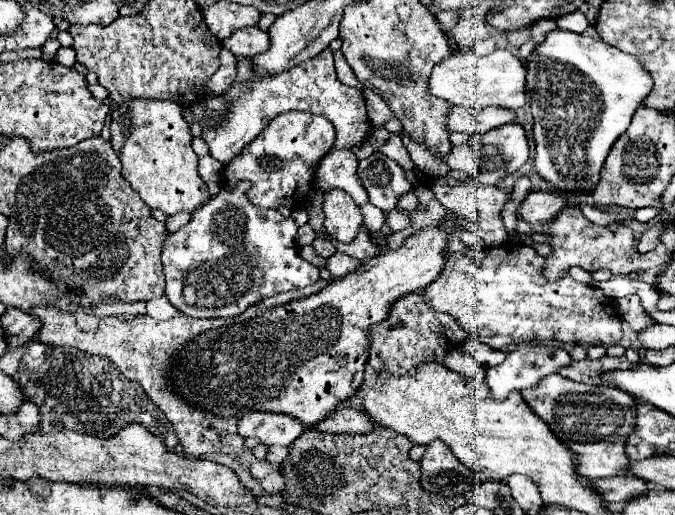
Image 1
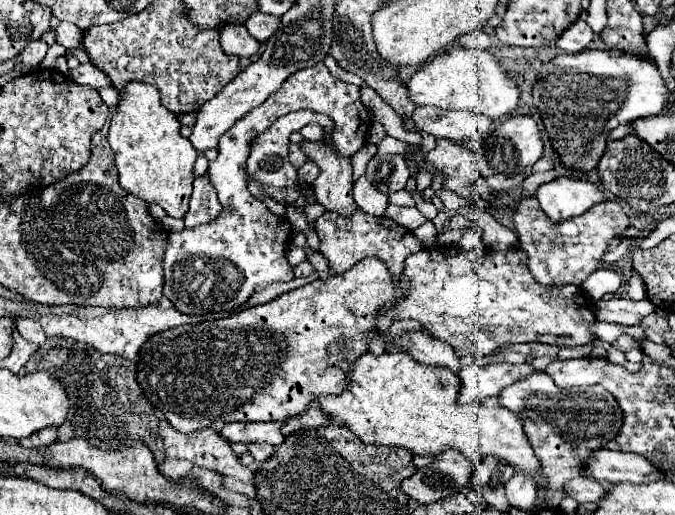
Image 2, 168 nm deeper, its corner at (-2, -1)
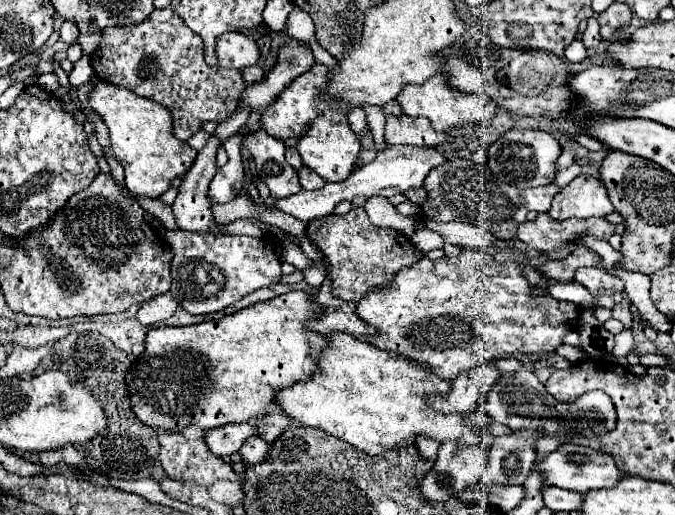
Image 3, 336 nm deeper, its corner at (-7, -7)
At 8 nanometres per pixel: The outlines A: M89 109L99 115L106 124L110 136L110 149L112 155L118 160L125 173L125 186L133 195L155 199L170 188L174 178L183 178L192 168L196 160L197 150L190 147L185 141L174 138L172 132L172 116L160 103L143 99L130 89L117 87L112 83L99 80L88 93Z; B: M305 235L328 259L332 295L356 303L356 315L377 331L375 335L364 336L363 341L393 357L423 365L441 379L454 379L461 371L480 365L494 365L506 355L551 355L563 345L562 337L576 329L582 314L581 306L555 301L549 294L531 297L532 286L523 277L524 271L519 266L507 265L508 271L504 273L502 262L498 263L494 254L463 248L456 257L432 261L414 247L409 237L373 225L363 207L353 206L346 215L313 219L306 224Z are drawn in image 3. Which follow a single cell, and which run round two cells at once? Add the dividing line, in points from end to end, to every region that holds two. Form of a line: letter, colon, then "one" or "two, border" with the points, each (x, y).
A: one
B: two, border (423, 256), (412, 264), (402, 267), (382, 288), (371, 289), (356, 303)

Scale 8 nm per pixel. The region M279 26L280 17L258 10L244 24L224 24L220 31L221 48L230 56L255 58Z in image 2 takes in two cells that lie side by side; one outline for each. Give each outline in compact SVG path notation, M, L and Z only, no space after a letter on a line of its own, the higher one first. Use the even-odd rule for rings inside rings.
M261 11L249 15L249 18L244 23L247 31L259 42L266 42L270 35L273 34L280 26L280 17L274 15L266 15Z
M224 24L220 31L220 45L230 56L255 58L263 49L244 24Z

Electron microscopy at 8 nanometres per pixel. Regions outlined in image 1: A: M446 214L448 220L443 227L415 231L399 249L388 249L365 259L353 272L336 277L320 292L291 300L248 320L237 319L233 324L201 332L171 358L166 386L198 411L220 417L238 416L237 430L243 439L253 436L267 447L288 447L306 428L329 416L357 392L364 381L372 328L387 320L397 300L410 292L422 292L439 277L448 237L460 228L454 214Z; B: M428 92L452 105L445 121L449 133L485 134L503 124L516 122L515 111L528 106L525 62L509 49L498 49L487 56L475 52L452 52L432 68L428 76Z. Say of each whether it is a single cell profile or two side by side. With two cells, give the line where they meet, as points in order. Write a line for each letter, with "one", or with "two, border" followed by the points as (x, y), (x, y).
A: two, border (238, 416), (244, 410), (281, 412), (292, 415), (307, 427)
B: two, border (452, 105), (476, 108), (494, 106), (514, 111)

